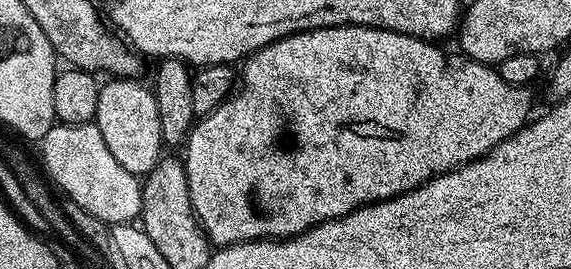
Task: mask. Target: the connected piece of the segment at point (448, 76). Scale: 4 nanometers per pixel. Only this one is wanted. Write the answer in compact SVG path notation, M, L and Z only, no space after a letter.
M321 27L315 31L298 31L295 35L261 47L241 67L236 90L219 107L212 109L212 113L201 116L195 122L184 144L188 193L194 216L215 248L249 243L255 239L292 239L317 223L339 219L357 207L365 207L367 203L379 203L402 195L405 191L422 186L429 179L455 171L465 163L483 159L492 148L500 145L500 141L512 137L526 126L531 118L529 86L508 85L508 81L504 81L504 77L500 77L493 66L478 63L461 53L453 55L437 42L386 31L383 27Z

